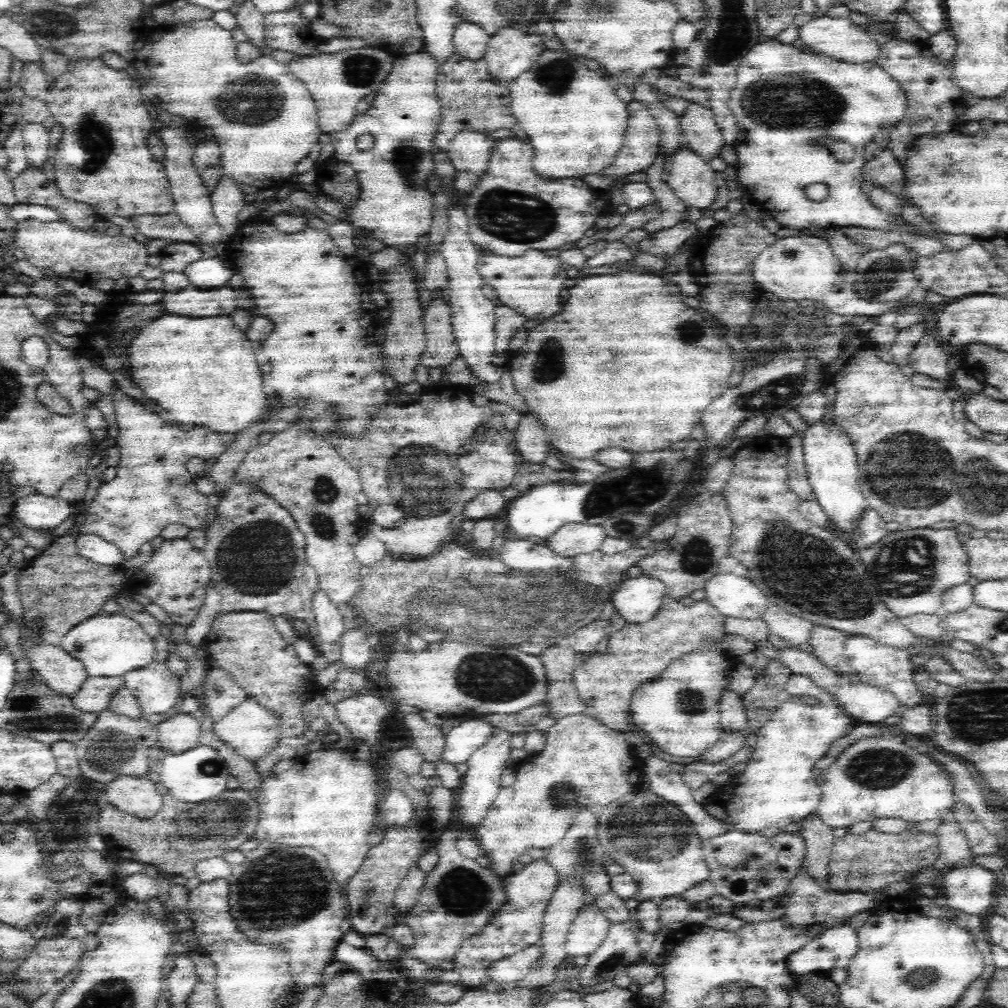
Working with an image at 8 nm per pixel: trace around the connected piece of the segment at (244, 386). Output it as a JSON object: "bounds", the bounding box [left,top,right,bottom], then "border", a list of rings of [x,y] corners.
{"bounds":[130,316,271,435],"border":[[[162,316],[162,318],[156,318],[150,326],[146,326],[132,342],[130,346],[130,372],[132,372],[131,379],[134,380],[134,385],[138,384],[138,387],[142,388],[146,392],[148,398],[152,398],[156,404],[160,404],[179,426],[184,428],[192,427],[204,427],[219,434],[235,434],[238,435],[243,432],[252,424],[259,420],[258,416],[262,414],[262,410],[266,409],[268,401],[271,396],[268,396],[266,400],[266,394],[262,390],[262,372],[260,372],[260,366],[256,362],[256,354],[252,350],[252,342],[244,336],[244,332],[240,332],[232,318],[230,316],[212,316],[212,318],[188,318],[188,316]]]}

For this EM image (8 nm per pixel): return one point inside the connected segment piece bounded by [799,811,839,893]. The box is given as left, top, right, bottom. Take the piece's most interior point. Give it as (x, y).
(818, 836)

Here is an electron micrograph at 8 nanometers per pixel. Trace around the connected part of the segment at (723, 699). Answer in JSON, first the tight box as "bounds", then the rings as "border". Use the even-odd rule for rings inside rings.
{"bounds":[720,687,748,734],"border":[[[727,687],[720,697],[720,723],[724,734],[741,732],[748,734],[748,717],[742,703],[742,697]]]}

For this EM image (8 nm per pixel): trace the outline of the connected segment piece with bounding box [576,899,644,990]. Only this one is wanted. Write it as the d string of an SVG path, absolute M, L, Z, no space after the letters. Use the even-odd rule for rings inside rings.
M626 899L626 907L630 910L631 920L628 922L614 922L614 924L609 924L609 932L607 938L603 941L603 944L594 952L589 955L588 962L584 966L584 970L577 972L578 984L586 990L592 990L596 988L598 984L606 982L606 980L613 980L614 976L618 972L622 972L631 965L637 964L643 961L643 954L638 947L638 937L636 937L636 932L640 929L638 924L638 919L636 919L636 908L640 901L638 899Z

